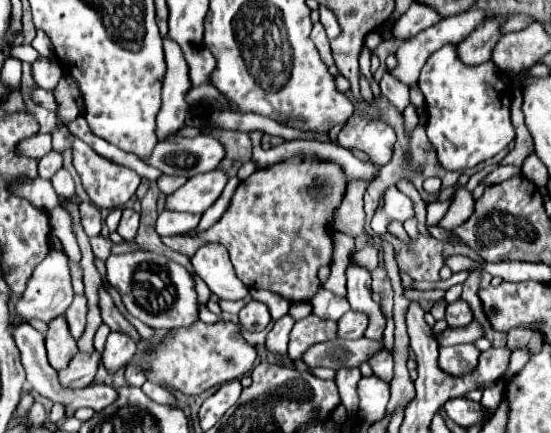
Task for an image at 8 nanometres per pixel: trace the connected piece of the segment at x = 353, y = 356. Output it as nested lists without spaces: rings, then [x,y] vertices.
[[[367,337],[355,339],[355,341],[345,341],[345,339],[335,339],[327,343],[319,343],[311,347],[305,355],[303,361],[309,367],[357,367],[363,357],[373,357],[383,345],[377,341],[371,341]]]

